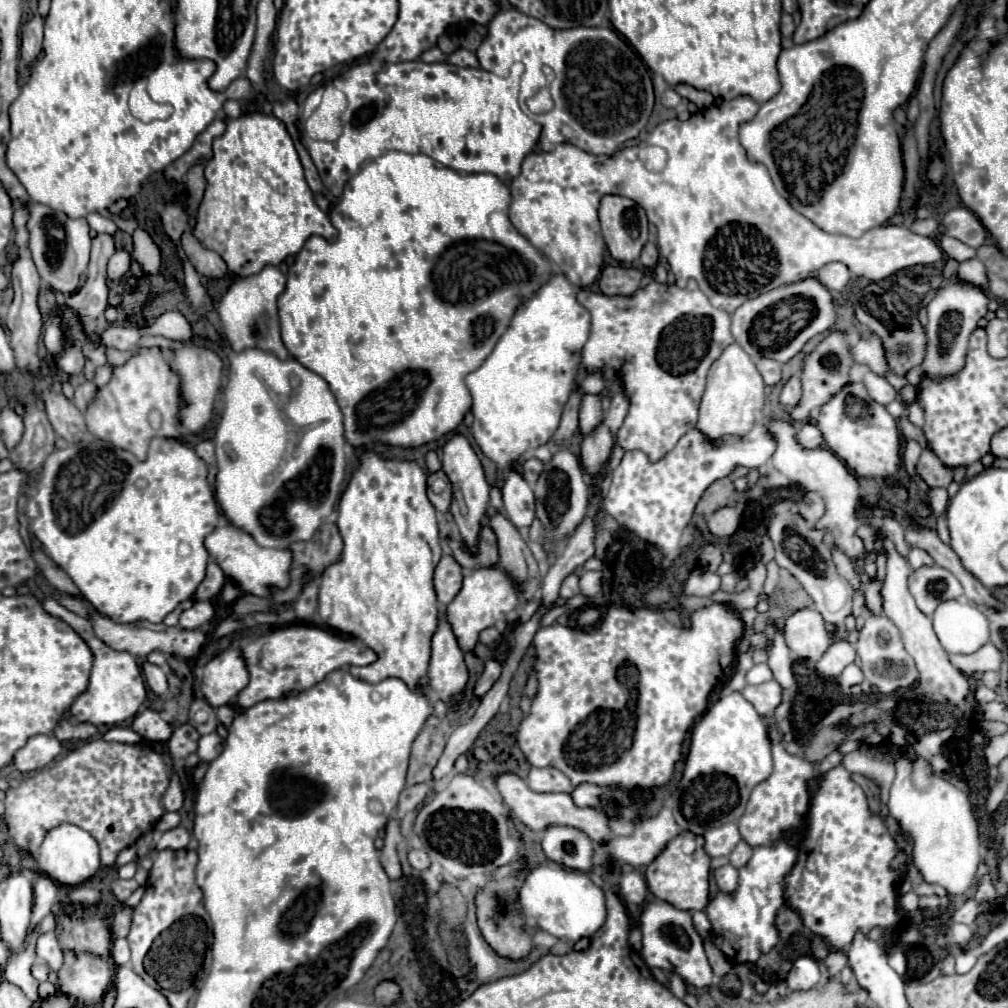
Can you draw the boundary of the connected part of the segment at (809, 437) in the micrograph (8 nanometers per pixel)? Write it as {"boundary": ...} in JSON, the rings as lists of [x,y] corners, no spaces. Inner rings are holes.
{"boundary":[[[804,424],[800,428],[800,432],[798,432],[798,442],[804,448],[816,448],[816,446],[824,444],[824,436],[822,436],[822,432],[814,424]]]}

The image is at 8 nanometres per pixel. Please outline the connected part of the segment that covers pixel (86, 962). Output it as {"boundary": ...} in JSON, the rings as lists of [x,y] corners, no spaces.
{"boundary":[[[64,952],[64,966],[58,978],[62,984],[60,992],[76,996],[80,1004],[94,1004],[100,1002],[110,988],[114,968],[108,960],[98,956],[74,956],[72,952]]]}

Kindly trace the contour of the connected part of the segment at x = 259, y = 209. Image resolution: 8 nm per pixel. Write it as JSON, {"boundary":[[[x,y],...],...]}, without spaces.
{"boundary":[[[260,112],[244,114],[238,120],[230,120],[226,132],[218,136],[218,140],[214,140],[212,148],[214,158],[206,164],[204,170],[208,186],[198,210],[194,232],[208,250],[214,250],[224,258],[230,272],[238,276],[252,276],[258,274],[264,266],[278,266],[288,256],[298,254],[304,242],[314,234],[326,240],[336,238],[336,230],[330,218],[314,202],[312,190],[304,180],[294,142],[282,120]]]}

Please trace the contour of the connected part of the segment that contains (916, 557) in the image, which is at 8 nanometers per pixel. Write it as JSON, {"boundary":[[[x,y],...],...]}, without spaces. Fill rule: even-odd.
{"boundary":[[[912,548],[910,554],[908,554],[908,564],[910,564],[914,570],[918,570],[920,566],[932,566],[934,560],[932,560],[932,556],[930,556],[926,550]]]}

